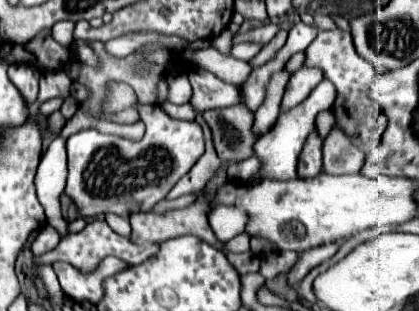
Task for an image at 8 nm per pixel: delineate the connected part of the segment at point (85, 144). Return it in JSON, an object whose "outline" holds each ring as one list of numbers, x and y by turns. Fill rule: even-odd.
{"outline":[[108,83,106,87,106,99,100,105,102,111,124,111,136,107,142,123,146,125,146,133,142,141,124,141,120,137,108,137,100,131,78,131,68,137,66,141,66,153,68,153,68,183,64,193,74,201,78,215,84,219,92,219,98,215,114,213,122,217,130,217,132,213,146,213,150,211,158,201,162,201,168,191,180,181,180,177,198,161,198,157,204,153,204,137,202,129,196,121,178,121,166,115,158,105,138,105,134,91,124,83]]}

